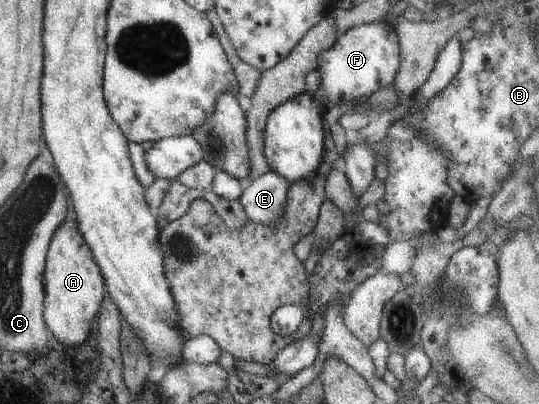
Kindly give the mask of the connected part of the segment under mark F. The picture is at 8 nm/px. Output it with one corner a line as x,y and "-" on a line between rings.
383,20
347,26
331,48
317,56
319,89
324,95
325,108
337,104
352,104
360,97
371,96
389,86
399,68
399,44
394,27

